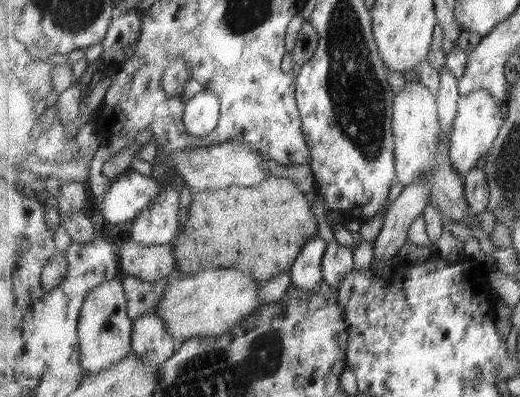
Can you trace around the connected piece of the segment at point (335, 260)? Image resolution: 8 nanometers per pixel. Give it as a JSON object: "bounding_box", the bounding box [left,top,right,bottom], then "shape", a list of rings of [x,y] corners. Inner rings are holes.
{"bounding_box":[322,238,353,288],"shape":[[[334,238],[328,243],[322,269],[324,282],[333,288],[339,288],[343,279],[353,272],[353,246],[343,246]]]}

